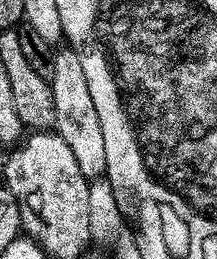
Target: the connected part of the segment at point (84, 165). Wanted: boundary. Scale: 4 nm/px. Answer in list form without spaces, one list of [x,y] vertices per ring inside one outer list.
[[[72,47],[58,48],[52,61],[52,75],[49,78],[52,87],[53,125],[55,131],[71,147],[75,155],[75,163],[79,163],[79,171],[90,179],[97,179],[104,174],[106,152],[103,145],[103,132],[99,125],[99,117],[87,88],[87,77],[83,72],[76,49]]]

